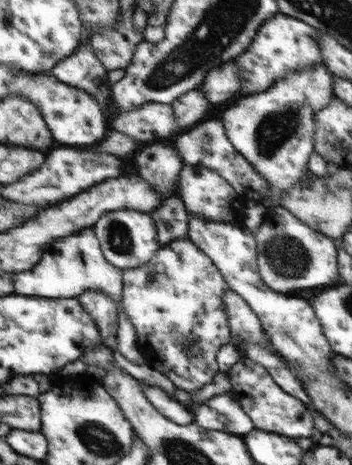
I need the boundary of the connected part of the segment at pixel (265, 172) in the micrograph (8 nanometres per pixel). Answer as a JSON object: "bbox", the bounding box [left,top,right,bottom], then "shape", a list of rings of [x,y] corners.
{"bbox":[220,65,335,210],"shape":[[[325,65],[316,68],[315,71],[292,71],[290,75],[285,76],[284,79],[278,80],[275,84],[268,87],[263,93],[245,94],[245,97],[235,103],[233,106],[227,106],[226,112],[220,116],[220,120],[223,122],[226,137],[228,141],[232,143],[232,146],[253,166],[254,170],[260,173],[262,178],[265,178],[269,182],[269,191],[262,196],[260,204],[266,207],[266,210],[271,207],[278,206],[282,202],[282,196],[284,192],[288,192],[296,182],[300,182],[300,179],[308,172],[308,158],[310,154],[315,151],[315,113],[322,108],[327,107],[328,103],[335,97],[334,96],[335,77],[334,74]]]}

